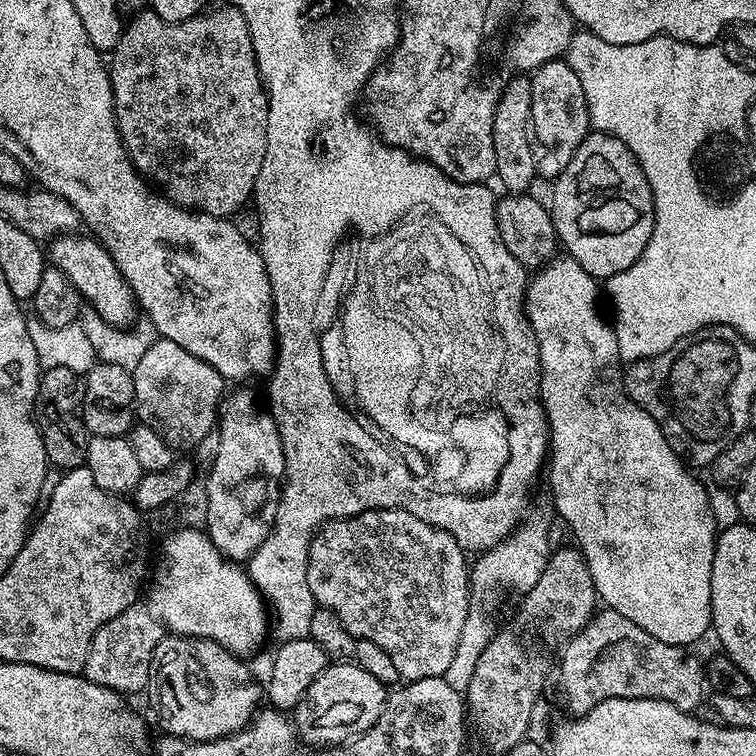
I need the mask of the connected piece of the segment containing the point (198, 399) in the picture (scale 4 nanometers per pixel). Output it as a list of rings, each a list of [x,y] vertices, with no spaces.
[[[158,338],[131,373],[139,423],[150,426],[173,450],[192,448],[207,434],[218,383],[211,366],[182,350],[178,342]]]

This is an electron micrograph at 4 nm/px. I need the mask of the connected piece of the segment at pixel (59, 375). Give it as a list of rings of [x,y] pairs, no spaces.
[[[65,368],[43,369],[36,395],[34,419],[36,425],[40,427],[48,463],[53,468],[67,470],[85,467],[84,459],[90,437],[84,428],[83,401],[84,376],[81,373]]]

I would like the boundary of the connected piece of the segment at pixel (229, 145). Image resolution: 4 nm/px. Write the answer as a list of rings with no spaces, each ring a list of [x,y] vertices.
[[[234,7],[214,8],[182,22],[166,22],[151,10],[137,11],[110,56],[112,101],[120,141],[145,180],[181,208],[232,218],[247,200],[249,203],[258,170],[262,170],[268,93],[261,83],[255,48],[242,14]]]

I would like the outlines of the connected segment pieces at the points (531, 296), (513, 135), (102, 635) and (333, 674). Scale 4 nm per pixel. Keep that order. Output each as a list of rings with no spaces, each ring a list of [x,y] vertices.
[[[567,254],[557,255],[555,258],[548,261],[543,268],[539,269],[529,279],[528,293],[524,299],[524,313],[528,316],[530,326],[536,335],[536,341],[540,347],[540,401],[544,407],[544,413],[548,419],[548,434],[550,437],[550,463],[546,468],[546,480],[548,476],[548,484],[552,487],[552,500],[556,503],[556,512],[562,519],[568,523],[568,528],[572,531],[572,536],[575,543],[578,545],[581,554],[584,555],[584,560],[588,564],[590,570],[590,578],[596,587],[596,595],[607,607],[613,608],[618,614],[622,614],[622,618],[630,618],[630,622],[634,622],[634,626],[642,626],[642,630],[646,630],[646,634],[654,634],[654,638],[658,638],[658,642],[670,642],[671,644],[679,644],[681,646],[692,646],[695,640],[700,640],[704,635],[709,635],[712,628],[712,567],[714,566],[714,550],[716,549],[716,538],[718,535],[718,525],[714,522],[714,514],[710,510],[710,502],[708,501],[708,488],[705,485],[700,485],[686,467],[685,461],[677,456],[676,451],[670,446],[668,439],[662,434],[662,430],[658,426],[658,422],[654,422],[654,418],[650,418],[650,414],[646,414],[646,410],[642,410],[638,405],[628,397],[624,391],[624,372],[622,371],[622,361],[618,354],[618,338],[616,337],[615,327],[611,323],[604,321],[604,316],[600,313],[600,296],[602,300],[602,292],[598,289],[598,281],[596,277],[591,276],[586,270],[582,270],[582,266],[578,266],[578,262],[573,256]]]
[[[516,74],[504,85],[504,93],[498,98],[498,106],[494,110],[494,162],[496,163],[495,179],[505,184],[512,194],[524,194],[529,191],[532,180],[537,179],[536,163],[534,162],[534,141],[532,138],[532,82],[527,75]]]
[[[147,603],[132,604],[122,610],[118,618],[110,618],[110,622],[106,622],[106,626],[102,626],[98,634],[94,634],[82,675],[90,682],[108,687],[119,694],[140,692],[144,687],[149,687],[152,679],[152,659],[156,647],[164,641],[165,635],[166,629],[162,621],[148,609]]]
[[[332,662],[310,682],[310,690],[298,702],[294,709],[294,723],[297,737],[305,745],[312,744],[316,748],[326,748],[337,744],[346,744],[355,740],[382,714],[384,704],[388,701],[389,689],[374,674],[366,674],[357,664]]]

